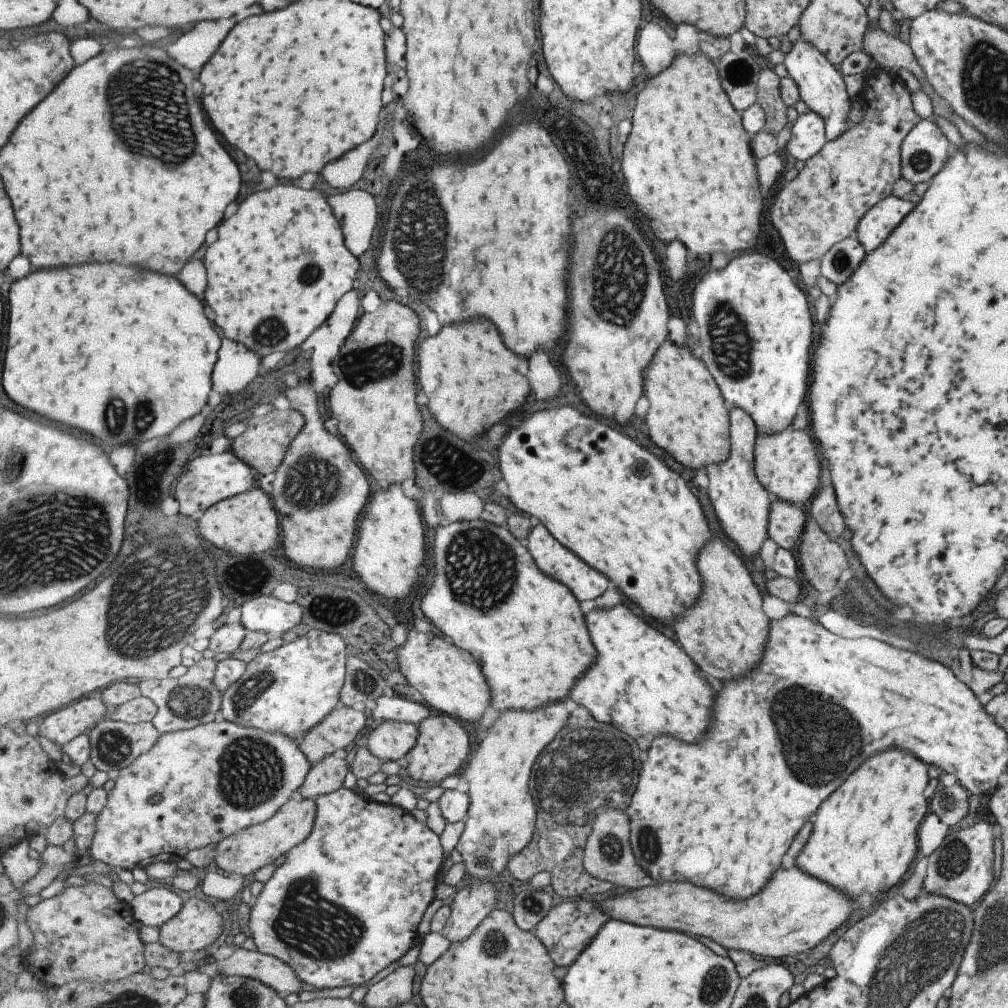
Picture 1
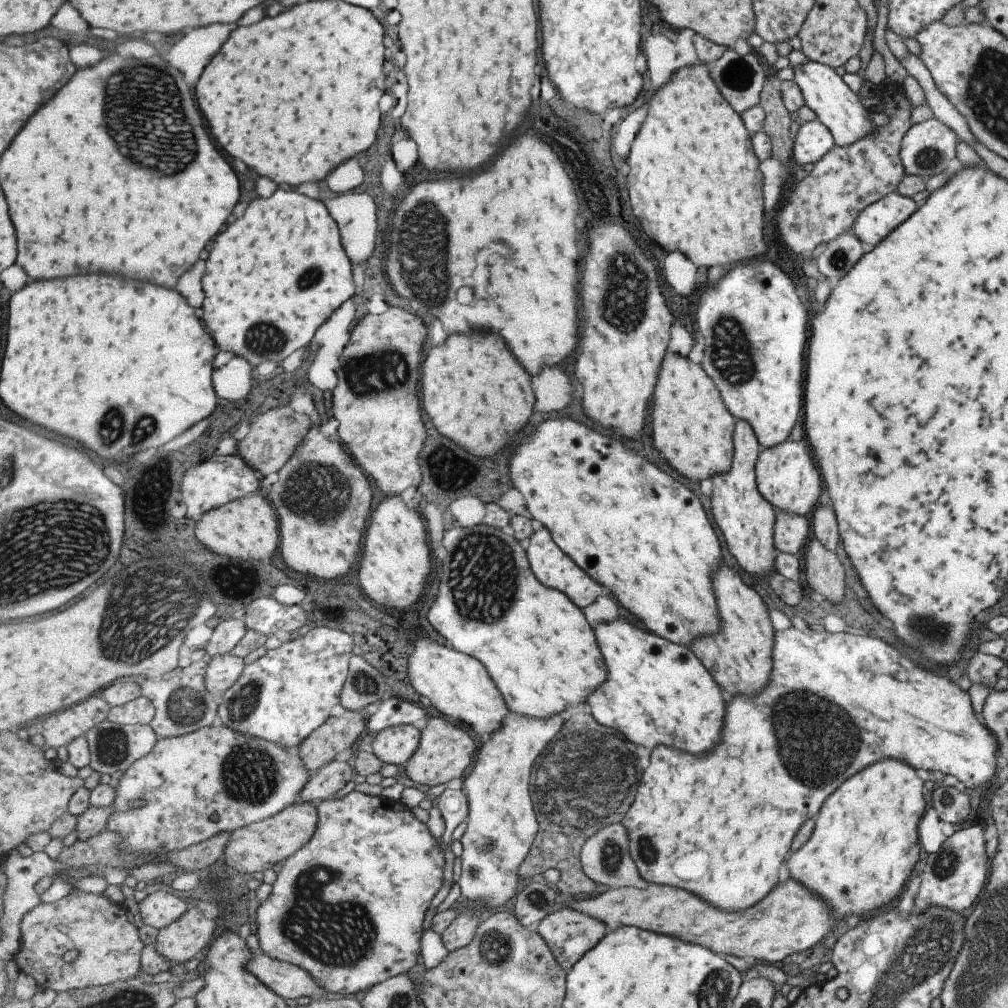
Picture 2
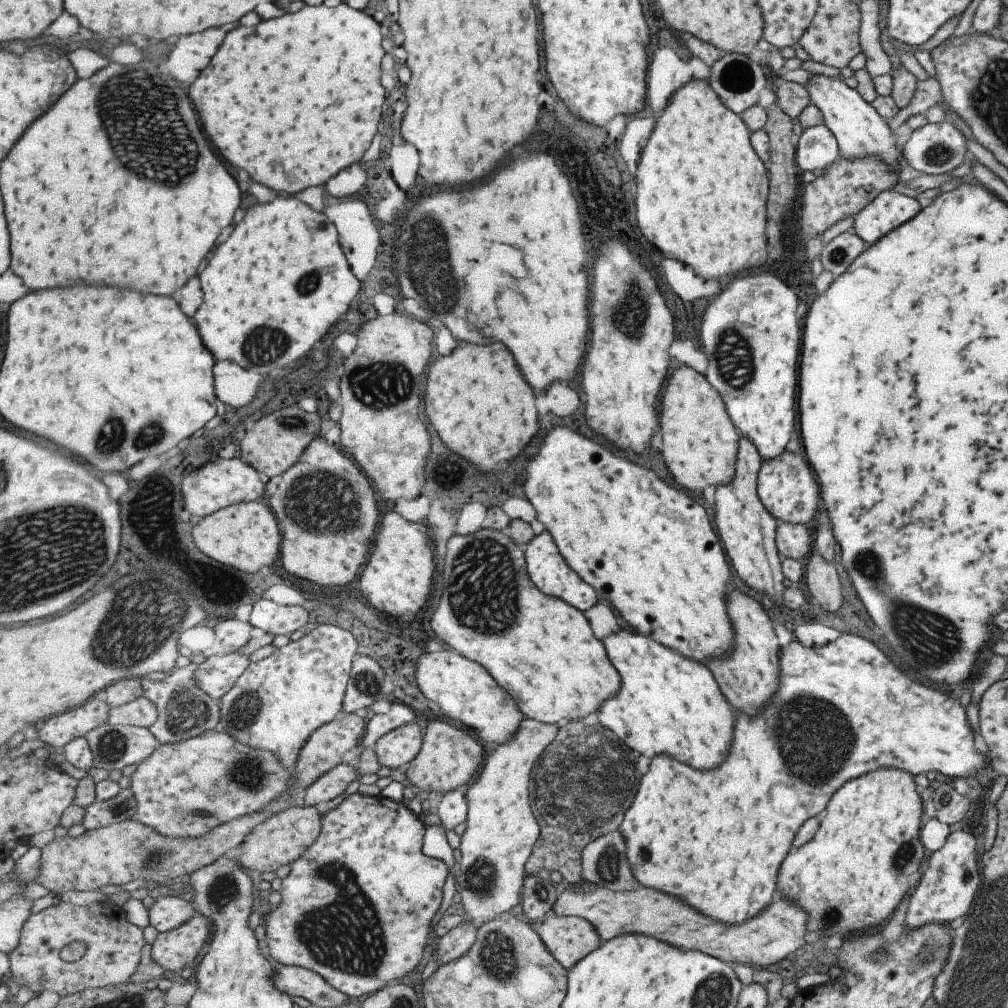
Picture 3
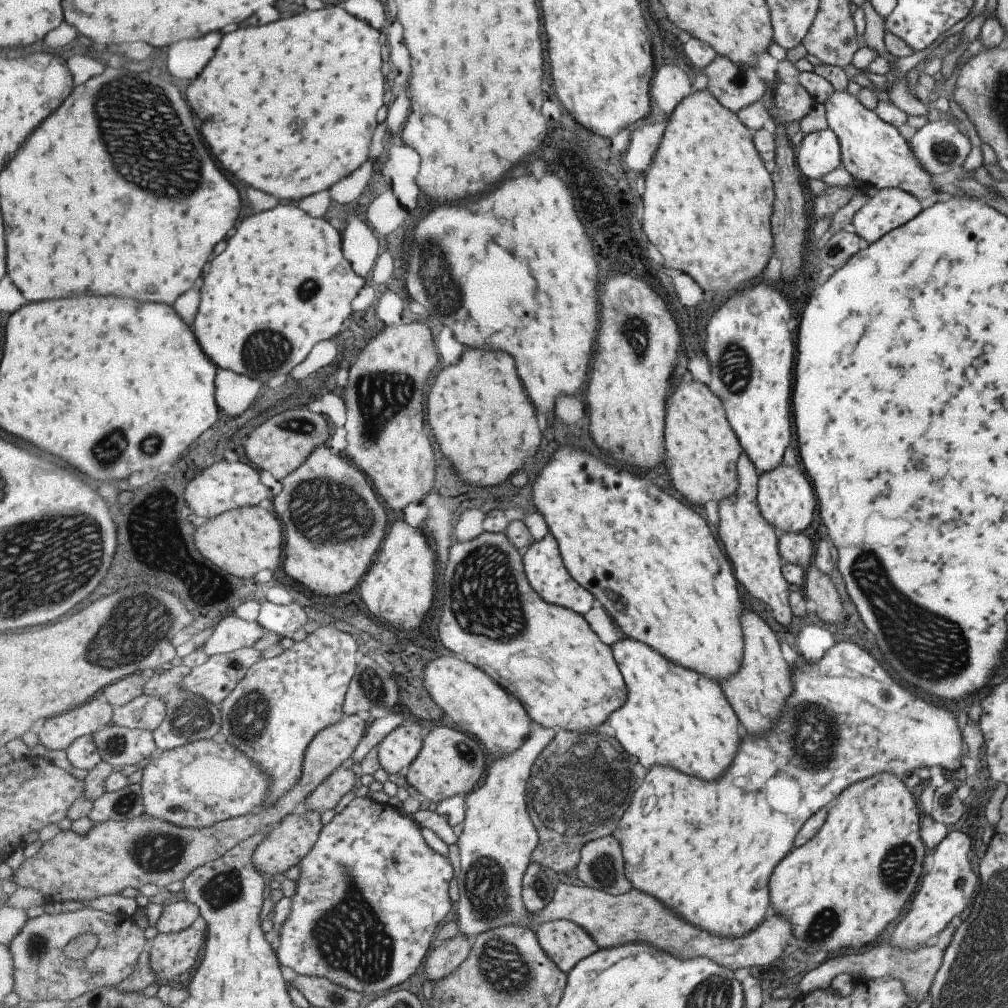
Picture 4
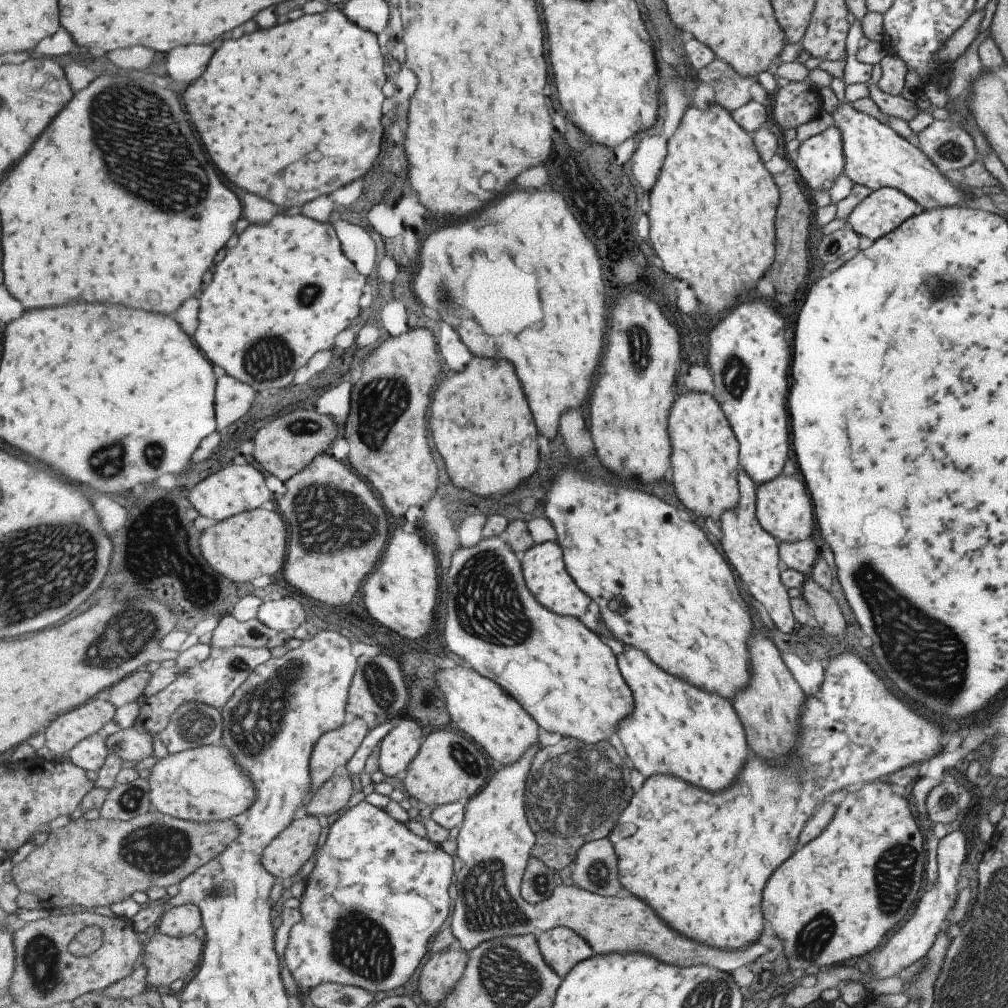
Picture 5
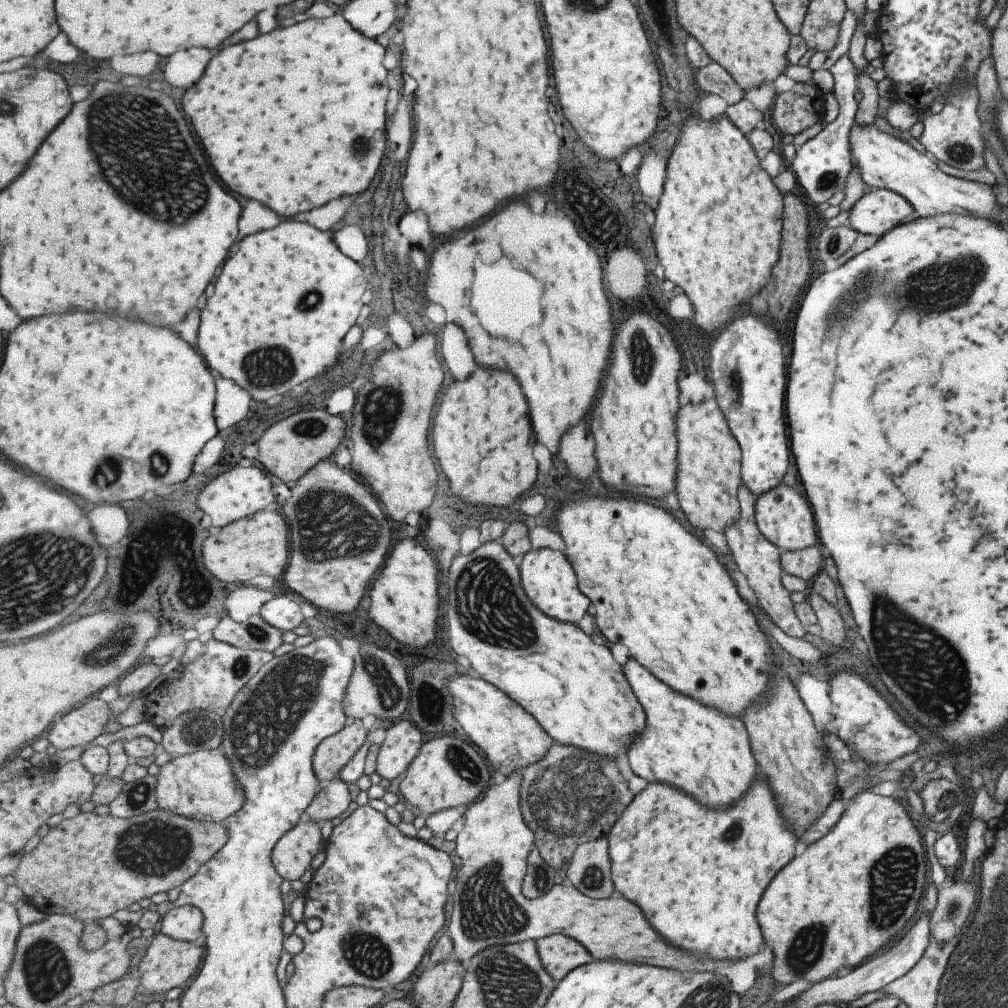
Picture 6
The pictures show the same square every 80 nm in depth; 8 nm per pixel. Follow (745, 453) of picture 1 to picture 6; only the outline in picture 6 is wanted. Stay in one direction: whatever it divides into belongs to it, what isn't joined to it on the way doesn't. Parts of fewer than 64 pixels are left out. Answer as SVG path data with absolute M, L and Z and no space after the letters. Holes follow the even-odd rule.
M741 483L741 489L739 490L739 503L740 503L740 518L737 521L736 525L731 525L725 532L727 545L731 550L731 554L734 557L737 568L741 574L744 574L751 592L757 598L757 604L759 608L768 616L770 621L782 630L787 636L802 638L806 632L803 631L803 626L800 623L800 619L797 618L797 614L794 610L794 604L789 599L789 591L783 588L781 584L781 568L779 568L779 552L778 548L775 548L775 545L768 540L763 538L763 535L759 532L759 529L756 527L754 521L754 504L755 497L750 493L748 487L743 487Z

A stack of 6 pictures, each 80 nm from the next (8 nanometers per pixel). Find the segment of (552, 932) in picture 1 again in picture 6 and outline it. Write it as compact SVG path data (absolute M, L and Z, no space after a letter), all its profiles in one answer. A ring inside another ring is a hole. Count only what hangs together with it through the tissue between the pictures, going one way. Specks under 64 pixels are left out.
M556 934L536 942L545 970L561 982L572 970L593 962L593 955L574 938Z

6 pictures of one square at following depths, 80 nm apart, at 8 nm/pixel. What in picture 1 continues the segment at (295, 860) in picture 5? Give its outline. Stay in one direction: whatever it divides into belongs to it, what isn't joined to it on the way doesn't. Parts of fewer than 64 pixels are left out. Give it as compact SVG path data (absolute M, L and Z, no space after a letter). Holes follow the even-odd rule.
M298 795L286 802L273 818L250 826L232 837L227 837L216 846L216 864L225 872L232 872L241 878L255 874L259 868L273 865L283 854L304 843L316 826L318 806L313 799L303 799Z

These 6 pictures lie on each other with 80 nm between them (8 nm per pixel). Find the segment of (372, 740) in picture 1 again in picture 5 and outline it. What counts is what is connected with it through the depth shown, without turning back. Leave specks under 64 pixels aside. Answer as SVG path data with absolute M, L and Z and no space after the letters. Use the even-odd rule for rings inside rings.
M400 719L391 732L385 736L380 744L380 771L384 776L397 776L401 770L407 770L409 765L416 760L416 756L423 748L423 728L417 724L417 720Z

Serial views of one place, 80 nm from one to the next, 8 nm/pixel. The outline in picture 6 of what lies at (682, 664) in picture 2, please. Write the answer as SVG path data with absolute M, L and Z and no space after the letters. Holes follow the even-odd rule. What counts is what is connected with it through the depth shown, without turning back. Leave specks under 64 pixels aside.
M629 658L624 671L648 716L648 728L638 735L636 742L627 750L634 774L649 784L677 786L677 790L691 794L707 808L725 810L733 806L745 794L757 774L757 762L744 723L679 694L638 660Z

